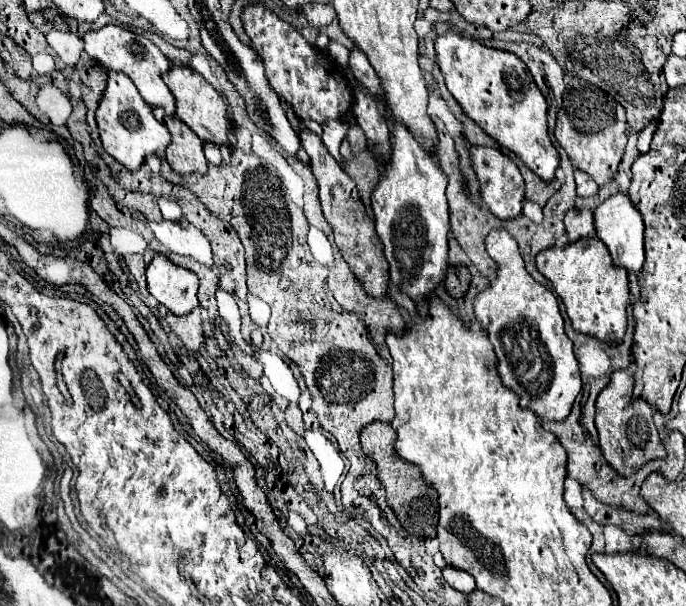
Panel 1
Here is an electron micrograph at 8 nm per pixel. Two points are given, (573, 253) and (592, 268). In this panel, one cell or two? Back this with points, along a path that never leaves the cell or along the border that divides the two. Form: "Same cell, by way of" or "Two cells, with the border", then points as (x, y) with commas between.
Same cell, by way of (591, 269)

